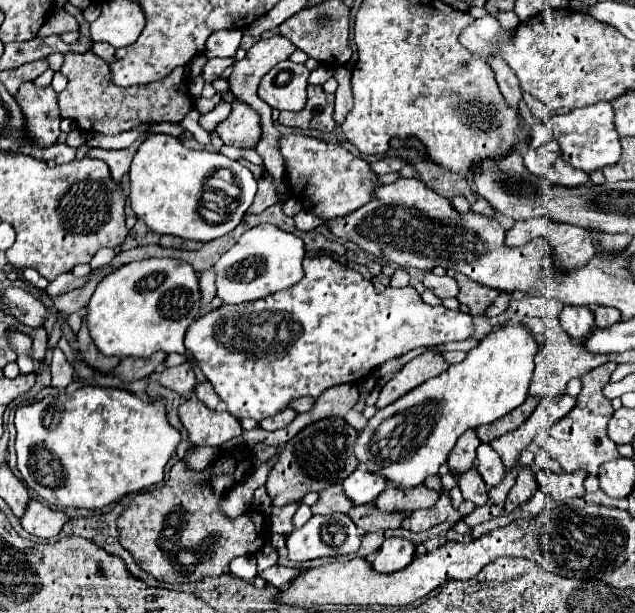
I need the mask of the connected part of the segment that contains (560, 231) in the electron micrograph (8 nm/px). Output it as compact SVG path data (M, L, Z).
M550 217L516 221L514 227L506 233L506 245L518 247L536 237L548 239L550 247L554 249L552 257L566 269L586 265L596 253L592 233L588 229L560 223Z

